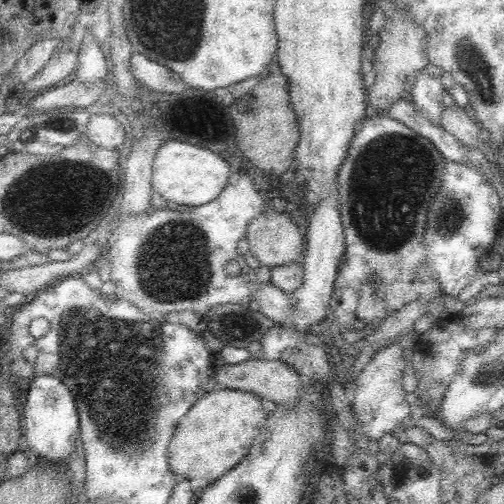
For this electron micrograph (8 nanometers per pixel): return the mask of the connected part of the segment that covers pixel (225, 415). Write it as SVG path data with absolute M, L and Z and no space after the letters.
M219 387L200 398L182 418L168 446L170 470L202 485L218 480L234 468L249 453L250 445L265 425L268 413L260 402L254 394Z

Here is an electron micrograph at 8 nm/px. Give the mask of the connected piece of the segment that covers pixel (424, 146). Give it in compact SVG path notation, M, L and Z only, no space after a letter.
M368 114L362 129L352 138L346 162L338 172L338 210L345 232L345 250L338 266L334 291L352 288L358 292L355 316L366 324L376 326L408 302L420 297L433 300L433 296L441 292L439 282L425 266L424 228L428 217L426 212L442 184L446 162L447 158L432 141L387 114Z

